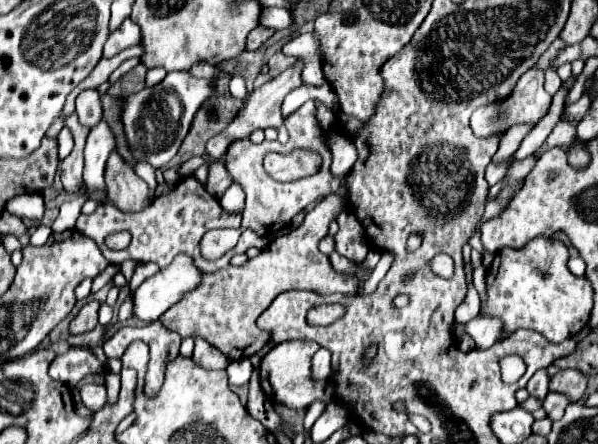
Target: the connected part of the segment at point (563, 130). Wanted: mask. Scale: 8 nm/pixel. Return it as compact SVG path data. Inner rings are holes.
M560 120L543 145L534 152L533 156L540 159L546 152L556 147L563 147L572 142L576 136L576 128L564 120Z

